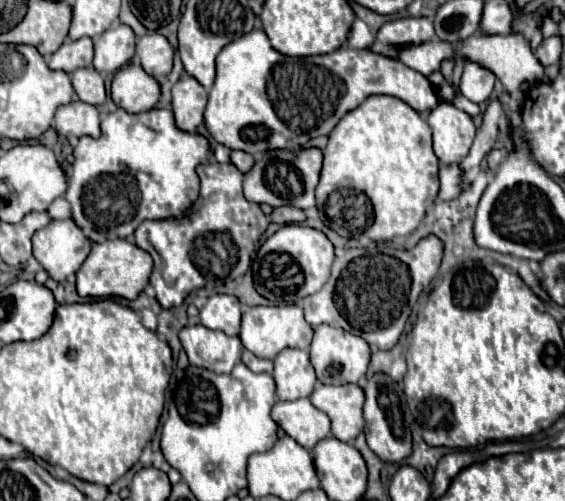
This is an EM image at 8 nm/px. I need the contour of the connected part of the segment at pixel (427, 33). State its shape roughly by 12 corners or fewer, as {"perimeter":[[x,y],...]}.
{"perimeter":[[428,17],[386,23],[372,51],[392,57],[392,43],[434,39]]}

